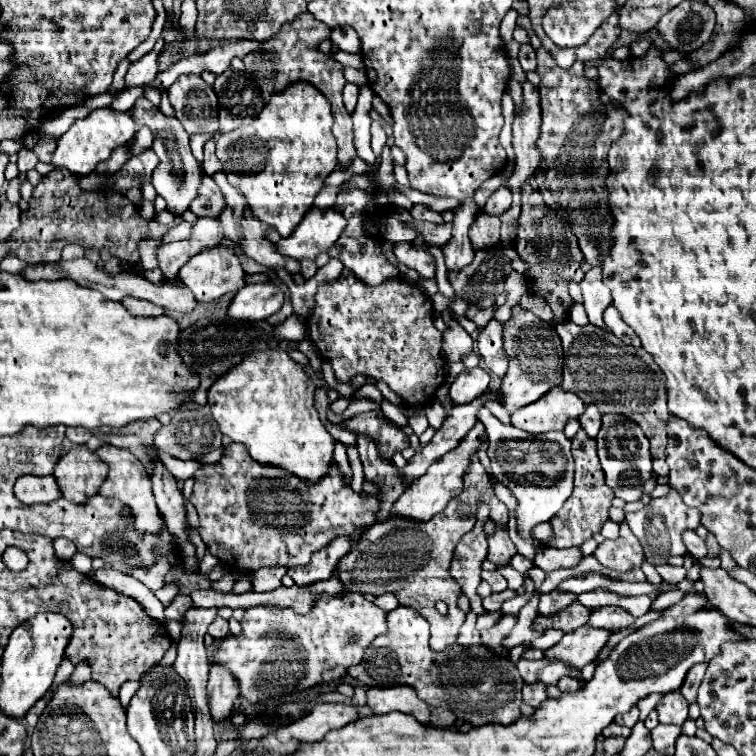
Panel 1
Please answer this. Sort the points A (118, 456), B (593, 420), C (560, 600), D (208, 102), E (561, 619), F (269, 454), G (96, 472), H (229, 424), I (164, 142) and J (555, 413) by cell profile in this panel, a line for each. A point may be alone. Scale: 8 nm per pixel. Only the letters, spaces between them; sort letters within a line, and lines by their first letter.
A
B
C
D
E
F H
G
I
J

